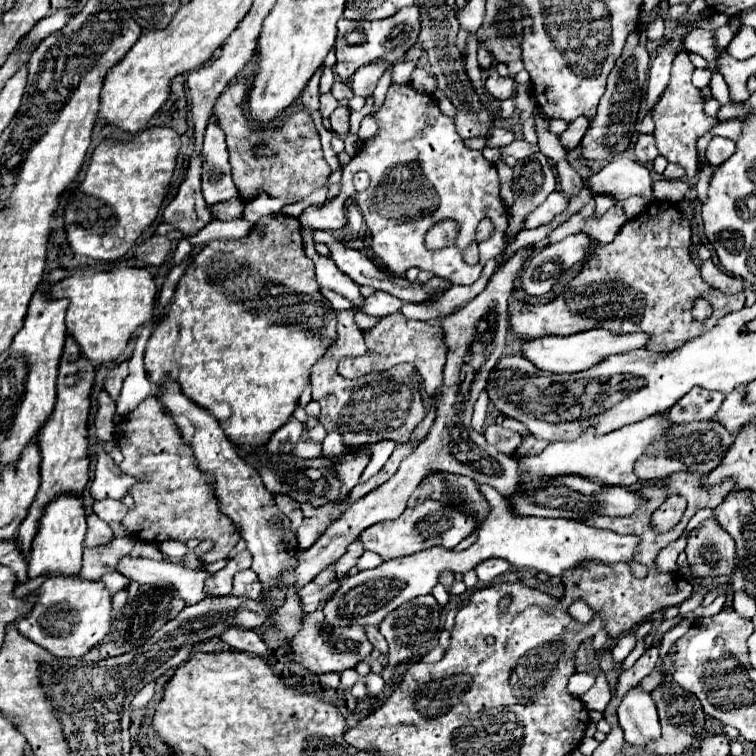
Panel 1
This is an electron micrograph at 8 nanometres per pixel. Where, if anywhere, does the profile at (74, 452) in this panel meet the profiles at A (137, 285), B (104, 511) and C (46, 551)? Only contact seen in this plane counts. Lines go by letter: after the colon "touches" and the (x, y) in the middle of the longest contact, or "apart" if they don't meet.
A: touches (81, 350)
B: apart
C: touches (42, 513)

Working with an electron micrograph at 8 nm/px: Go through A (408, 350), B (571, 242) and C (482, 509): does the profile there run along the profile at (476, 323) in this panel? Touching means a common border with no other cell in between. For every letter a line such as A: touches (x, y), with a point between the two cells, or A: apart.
A: touches (445, 357)
B: touches (523, 268)
C: touches (439, 472)

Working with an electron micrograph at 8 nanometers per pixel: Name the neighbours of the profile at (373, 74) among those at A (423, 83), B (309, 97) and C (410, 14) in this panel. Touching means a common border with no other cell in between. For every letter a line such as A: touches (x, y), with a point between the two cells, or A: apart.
A: apart
B: apart
C: touches (367, 64)

